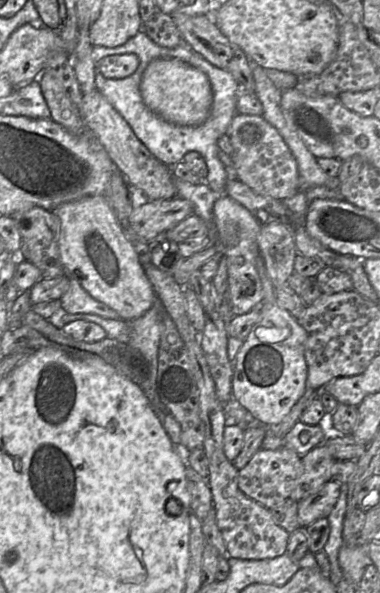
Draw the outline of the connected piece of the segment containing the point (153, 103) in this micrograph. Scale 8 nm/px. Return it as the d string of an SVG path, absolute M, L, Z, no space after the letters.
M155 59L144 70L140 92L145 105L164 120L181 126L203 123L209 116L213 95L208 77L178 59Z

